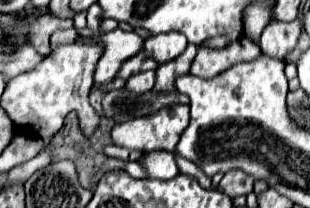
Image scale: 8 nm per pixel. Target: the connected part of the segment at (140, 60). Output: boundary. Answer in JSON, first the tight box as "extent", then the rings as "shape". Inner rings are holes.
{"extent":[117,51,157,79],"shape":[[[139,51],[137,55],[133,55],[133,57],[129,57],[121,63],[121,69],[119,69],[117,77],[119,79],[129,79],[135,73],[149,71],[149,69],[155,69],[155,67],[157,67],[155,59],[151,59],[151,55],[145,55],[145,51]]]}

